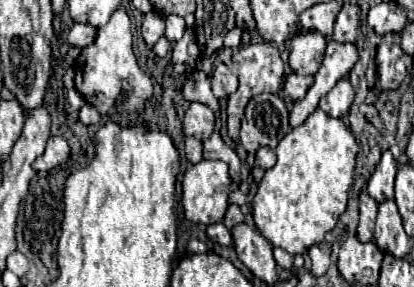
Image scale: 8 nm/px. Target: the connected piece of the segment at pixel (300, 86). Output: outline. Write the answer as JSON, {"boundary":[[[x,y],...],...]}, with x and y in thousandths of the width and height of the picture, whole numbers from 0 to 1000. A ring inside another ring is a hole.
{"boundary":[[[703,251],[688,279],[688,300],[684,300],[688,355],[727,348],[742,328],[742,314],[751,307],[751,293],[756,293],[756,265],[727,265],[727,258]]]}

